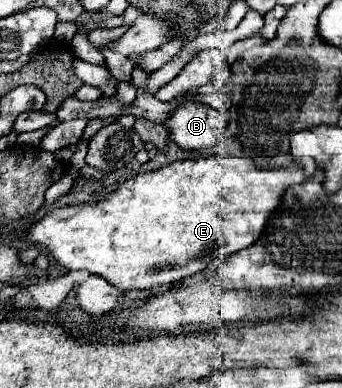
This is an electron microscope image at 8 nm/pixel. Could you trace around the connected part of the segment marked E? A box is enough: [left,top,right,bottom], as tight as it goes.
[25,156,305,290]

